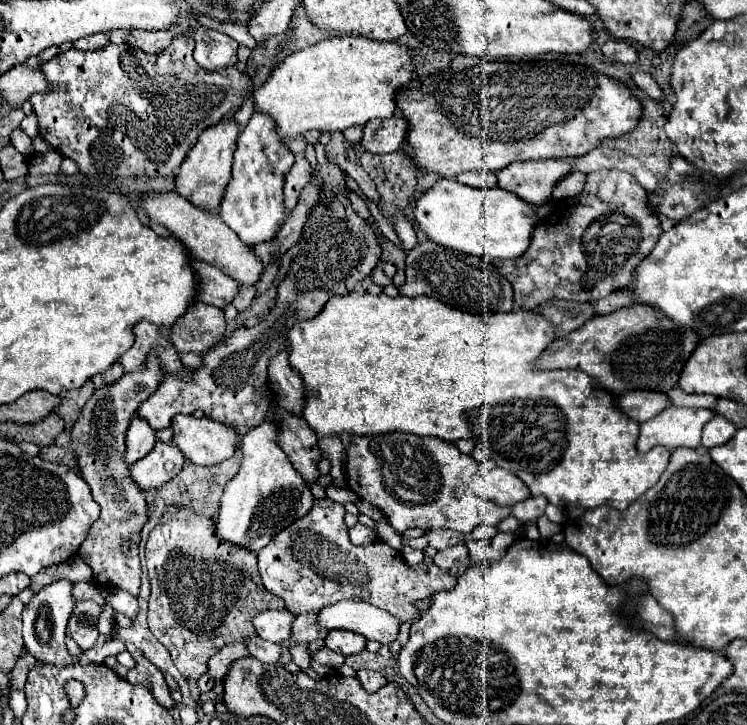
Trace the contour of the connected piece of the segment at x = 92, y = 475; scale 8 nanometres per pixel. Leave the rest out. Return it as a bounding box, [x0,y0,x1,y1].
[70,354,162,596]

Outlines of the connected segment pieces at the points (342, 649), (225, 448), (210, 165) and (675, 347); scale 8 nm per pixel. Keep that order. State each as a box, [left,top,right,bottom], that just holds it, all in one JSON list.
[[326,630,366,656],[172,416,238,466],[176,118,238,212],[536,304,700,394]]

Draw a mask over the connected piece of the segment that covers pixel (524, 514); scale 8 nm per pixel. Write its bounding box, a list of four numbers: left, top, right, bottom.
[512,496,548,522]

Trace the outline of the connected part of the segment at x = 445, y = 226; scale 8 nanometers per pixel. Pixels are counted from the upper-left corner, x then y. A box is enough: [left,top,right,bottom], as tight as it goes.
[414,178,538,263]

